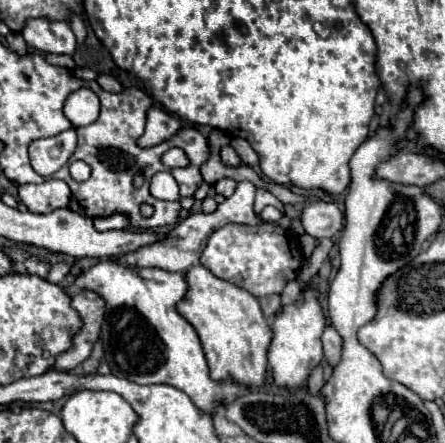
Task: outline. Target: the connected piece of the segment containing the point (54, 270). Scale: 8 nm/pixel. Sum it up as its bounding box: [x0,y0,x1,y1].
[47,263,71,283]

